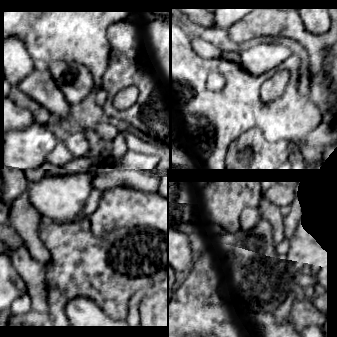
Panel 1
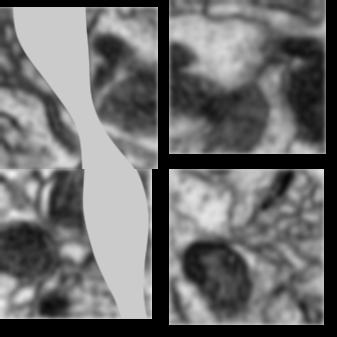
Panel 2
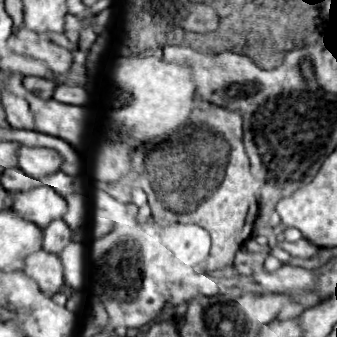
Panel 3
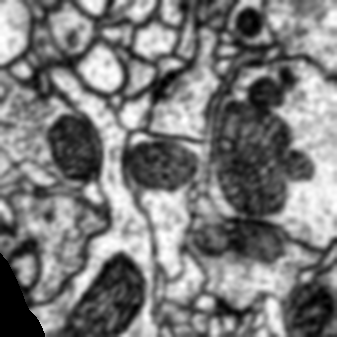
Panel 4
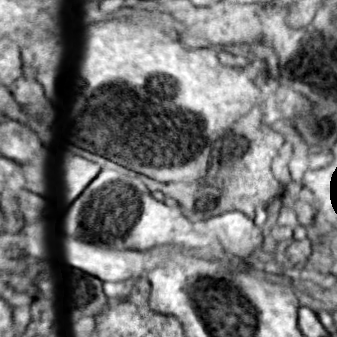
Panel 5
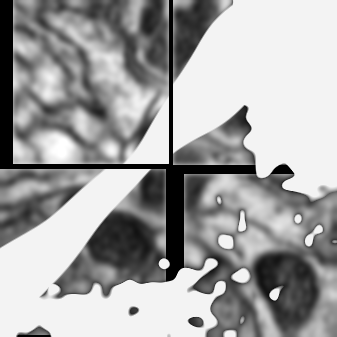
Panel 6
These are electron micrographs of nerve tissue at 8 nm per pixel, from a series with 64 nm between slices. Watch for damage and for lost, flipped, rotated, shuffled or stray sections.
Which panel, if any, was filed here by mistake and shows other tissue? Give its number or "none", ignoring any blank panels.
none

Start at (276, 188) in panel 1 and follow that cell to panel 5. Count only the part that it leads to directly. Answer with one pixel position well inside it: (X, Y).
(290, 193)

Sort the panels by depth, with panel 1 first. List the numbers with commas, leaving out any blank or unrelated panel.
1, 5, 4, 6, 2, 3

